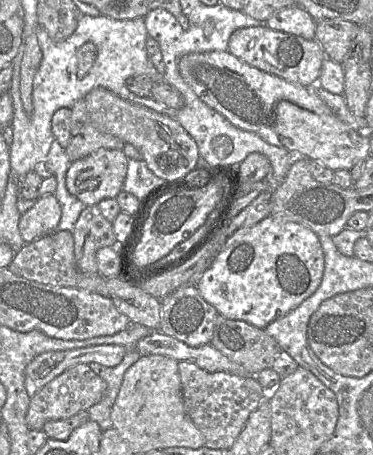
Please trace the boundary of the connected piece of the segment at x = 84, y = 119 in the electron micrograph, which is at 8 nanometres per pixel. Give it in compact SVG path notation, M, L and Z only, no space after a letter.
M84 99L71 108L70 140L65 148L70 162L82 159L98 150L122 150L124 142L111 134L99 131L91 122Z

